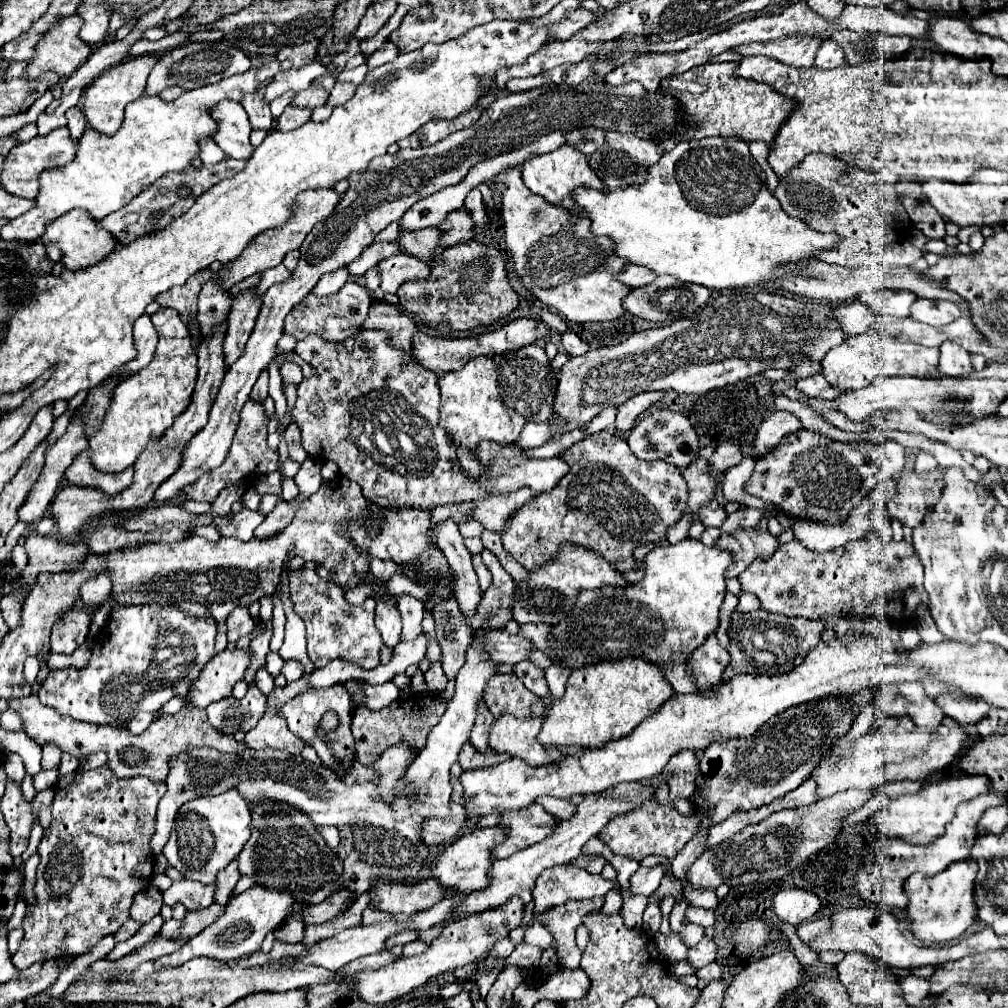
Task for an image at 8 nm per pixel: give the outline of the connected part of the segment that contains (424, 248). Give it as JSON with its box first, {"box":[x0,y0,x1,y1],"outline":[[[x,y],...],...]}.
{"box":[399,226,443,262],"outline":[[[429,226],[429,228],[421,228],[421,230],[401,234],[399,242],[401,242],[405,254],[417,256],[425,262],[431,262],[439,250],[439,232],[443,232],[443,230]]]}

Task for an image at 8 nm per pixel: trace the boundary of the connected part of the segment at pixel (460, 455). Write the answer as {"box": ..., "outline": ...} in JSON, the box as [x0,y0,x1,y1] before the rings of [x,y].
{"box":[439,344,555,476],"outline":[[[531,344],[501,356],[471,358],[461,370],[439,378],[441,406],[439,426],[453,436],[459,468],[465,476],[481,476],[485,464],[477,458],[481,440],[511,444],[519,438],[527,422],[551,422],[551,404],[555,402],[555,372],[545,350]]]}

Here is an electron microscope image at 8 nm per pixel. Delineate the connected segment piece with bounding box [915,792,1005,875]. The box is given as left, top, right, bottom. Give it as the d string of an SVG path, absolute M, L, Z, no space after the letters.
M984 793L968 802L961 804L956 811L956 815L953 820L946 825L945 833L939 839L939 843L933 843L926 846L927 855L923 855L923 858L918 865L917 871L928 871L928 875L935 875L947 868L949 864L963 860L970 856L970 850L974 845L976 837L975 826L979 822L979 818L983 815L983 812L991 806L997 806L1001 802L1005 801L1005 797L996 793Z

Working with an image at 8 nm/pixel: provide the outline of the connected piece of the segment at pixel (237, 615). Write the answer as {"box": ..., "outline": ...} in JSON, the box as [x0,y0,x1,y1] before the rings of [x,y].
{"box":[227,606,253,642],"outline":[[[237,606],[227,618],[227,626],[229,626],[229,632],[227,632],[229,642],[237,642],[241,636],[249,634],[253,630],[253,620],[249,616],[249,610],[243,606]]]}

